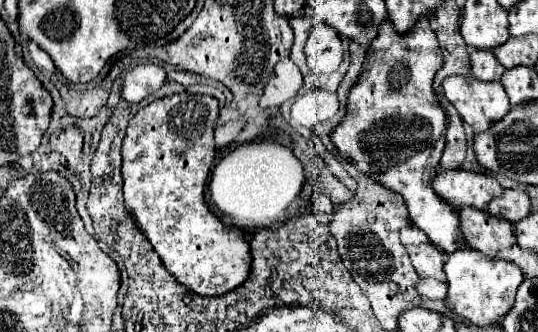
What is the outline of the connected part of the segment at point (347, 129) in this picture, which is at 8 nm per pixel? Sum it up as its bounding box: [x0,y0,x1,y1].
[330,17,460,253]

